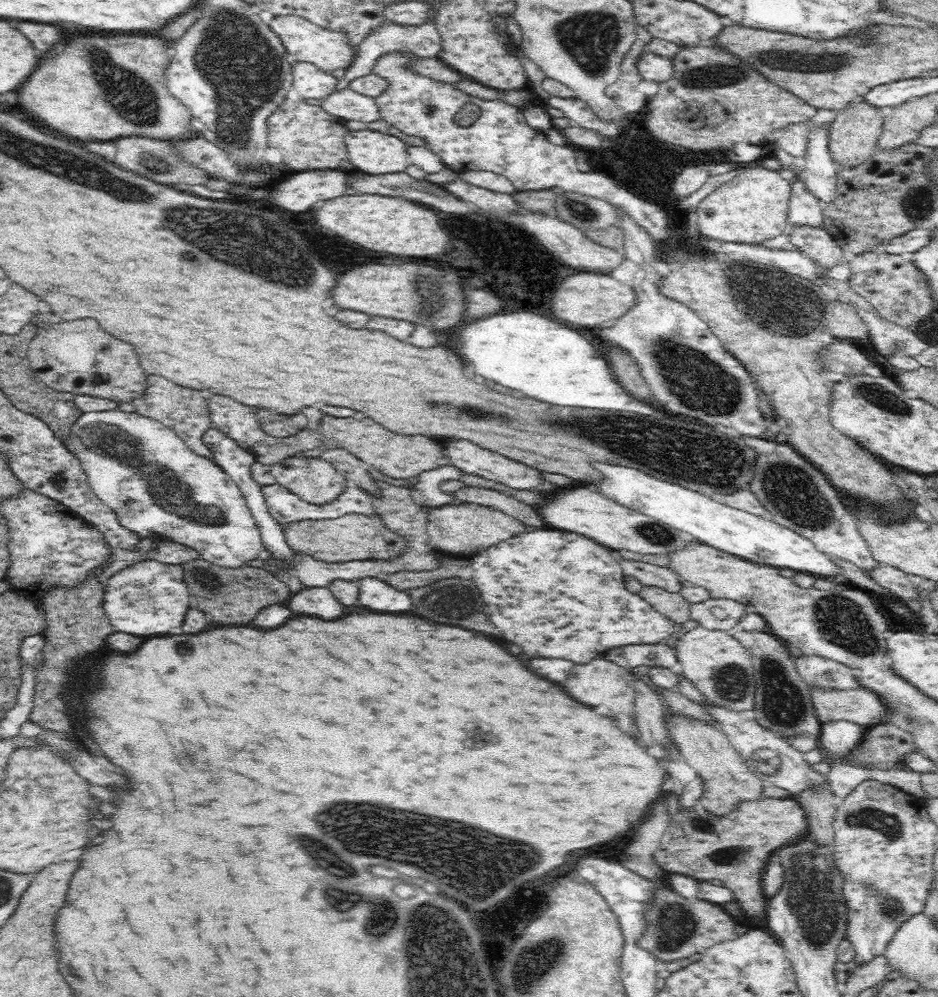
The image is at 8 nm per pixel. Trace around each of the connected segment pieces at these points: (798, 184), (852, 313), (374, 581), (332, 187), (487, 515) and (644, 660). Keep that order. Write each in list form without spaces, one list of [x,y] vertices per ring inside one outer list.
[[[800,179],[791,181],[792,192],[787,222],[795,228],[826,227],[823,206]]]
[[[840,300],[825,301],[824,317],[830,332],[838,338],[866,338],[869,330],[856,309]]]
[[[383,578],[358,579],[358,604],[378,610],[378,612],[406,612],[410,610],[410,598],[408,594],[394,590]]]
[[[326,169],[317,171],[300,171],[296,172],[292,176],[287,175],[285,181],[280,180],[275,182],[272,188],[272,204],[278,206],[278,208],[284,208],[284,210],[290,210],[290,212],[304,212],[308,210],[314,202],[318,200],[328,200],[328,198],[334,198],[334,196],[340,196],[344,194],[344,190],[347,188],[347,172],[339,169]]]
[[[452,503],[444,506],[432,507],[427,514],[428,545],[439,554],[469,555],[482,552],[488,546],[494,546],[506,538],[514,538],[520,532],[526,532],[526,526],[498,510],[490,510],[486,506],[477,504]]]
[[[664,642],[620,646],[620,648],[607,650],[602,657],[626,669],[633,669],[636,666],[677,668],[675,648],[666,645]]]

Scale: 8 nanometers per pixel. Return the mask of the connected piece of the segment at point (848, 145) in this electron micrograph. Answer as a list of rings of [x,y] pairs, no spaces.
[[[858,100],[854,106],[846,107],[842,111],[837,112],[836,121],[829,127],[828,152],[830,152],[832,160],[838,164],[838,167],[857,168],[876,152],[875,144],[880,132],[882,132],[882,122],[884,122],[882,117],[878,116],[878,109],[880,108],[874,108]]]

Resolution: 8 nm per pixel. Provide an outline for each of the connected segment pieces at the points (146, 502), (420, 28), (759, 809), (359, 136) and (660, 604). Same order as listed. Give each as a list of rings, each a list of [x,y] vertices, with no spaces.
[[[82,448],[80,454],[74,455],[80,459],[88,486],[92,489],[93,494],[119,516],[120,524],[128,531],[144,537],[150,536],[152,533],[168,536],[174,543],[197,550],[201,559],[230,568],[247,566],[247,562],[258,559],[258,555],[265,548],[261,541],[261,531],[255,526],[252,528],[240,528],[240,526],[232,526],[232,524],[230,526],[228,524],[208,526],[208,524],[200,524],[200,522],[182,518],[178,514],[168,514],[162,508],[154,506],[152,500],[146,496],[148,490],[139,485],[140,483],[144,484],[144,480],[138,476],[138,472],[128,472],[128,466],[124,462],[120,462],[118,458],[100,458],[100,450],[96,450],[96,448],[92,448],[92,450]]]
[[[434,16],[417,25],[382,24],[365,34],[355,47],[356,53],[352,64],[345,70],[345,75],[337,83],[337,90],[345,90],[357,79],[372,74],[379,58],[389,55],[412,55],[416,58],[436,58],[441,50],[441,35],[434,23]]]
[[[764,796],[758,800],[741,800],[723,815],[692,806],[669,819],[653,854],[654,861],[666,873],[683,874],[698,881],[721,880],[732,890],[746,916],[764,918],[766,896],[759,883],[763,866],[771,860],[773,850],[807,833],[805,820],[801,805],[790,798]]]
[[[367,129],[347,131],[343,141],[354,171],[381,175],[402,172],[410,165],[407,144],[396,136]]]
[[[642,585],[637,593],[644,601],[648,602],[662,616],[668,617],[674,624],[684,624],[684,622],[690,620],[690,603],[679,592],[671,593],[658,587]]]

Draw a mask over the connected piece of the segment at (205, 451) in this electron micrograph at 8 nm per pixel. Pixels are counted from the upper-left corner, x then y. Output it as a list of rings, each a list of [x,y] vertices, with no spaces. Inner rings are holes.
[[[146,375],[146,378],[148,379],[148,388],[144,392],[144,396],[132,401],[135,412],[140,416],[157,420],[160,424],[169,428],[178,438],[182,439],[183,443],[192,452],[211,460],[210,449],[201,439],[202,434],[211,425],[205,394],[202,396],[198,390],[190,390],[190,388],[182,388],[178,384],[172,384],[172,381],[158,375]]]

